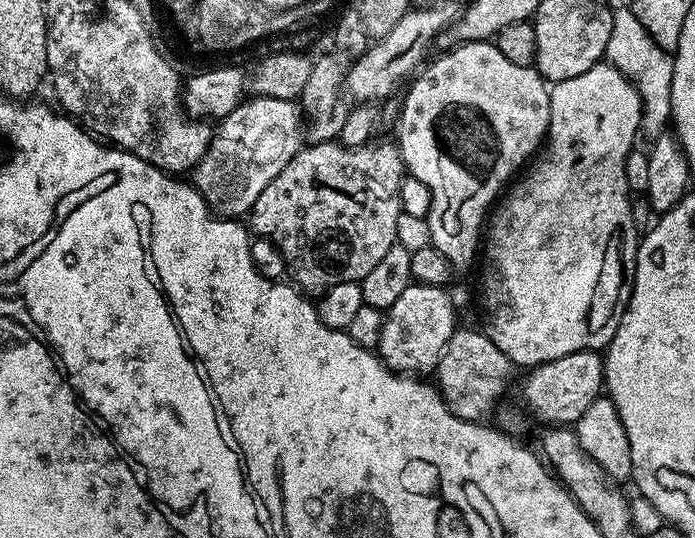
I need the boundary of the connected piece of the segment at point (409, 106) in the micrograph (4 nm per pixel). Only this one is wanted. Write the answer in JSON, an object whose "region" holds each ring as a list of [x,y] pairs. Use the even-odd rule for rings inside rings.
{"region":[[[487,40],[460,42],[440,55],[444,56],[438,57],[432,65],[429,63],[407,85],[407,88],[409,88],[408,93],[404,96],[404,105],[401,103],[398,108],[398,121],[400,120],[400,140],[398,139],[398,147],[400,149],[400,156],[404,159],[407,175],[418,178],[418,182],[425,184],[432,195],[426,217],[428,229],[430,230],[431,247],[442,250],[442,254],[446,254],[446,258],[451,262],[453,269],[460,270],[460,268],[466,267],[475,256],[477,259],[478,249],[482,244],[482,229],[485,227],[486,217],[489,215],[490,209],[497,203],[498,197],[505,191],[509,181],[537,155],[538,149],[543,145],[548,135],[550,88],[544,77],[536,71],[535,67],[514,66],[514,62],[510,62],[510,58],[506,58],[506,54],[502,54],[502,50],[498,50],[495,43]]]}

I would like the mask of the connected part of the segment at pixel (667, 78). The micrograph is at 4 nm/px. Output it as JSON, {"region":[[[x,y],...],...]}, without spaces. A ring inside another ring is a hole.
{"region":[[[624,6],[624,8],[615,7],[613,9],[605,59],[613,68],[623,73],[625,79],[628,79],[633,87],[639,90],[640,100],[643,102],[641,133],[646,134],[647,139],[656,139],[661,132],[667,129],[671,121],[670,88],[673,85],[673,55],[663,51],[647,33],[631,7]]]}

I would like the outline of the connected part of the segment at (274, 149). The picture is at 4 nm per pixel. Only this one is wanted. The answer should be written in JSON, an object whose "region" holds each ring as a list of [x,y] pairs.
{"region":[[[253,95],[219,121],[206,154],[195,166],[194,187],[200,191],[213,213],[225,218],[247,217],[252,211],[254,202],[258,202],[258,194],[262,194],[262,190],[266,190],[266,186],[270,186],[270,182],[274,182],[274,178],[282,174],[286,162],[293,160],[300,151],[305,136],[306,124],[302,119],[302,108],[296,100]]]}

